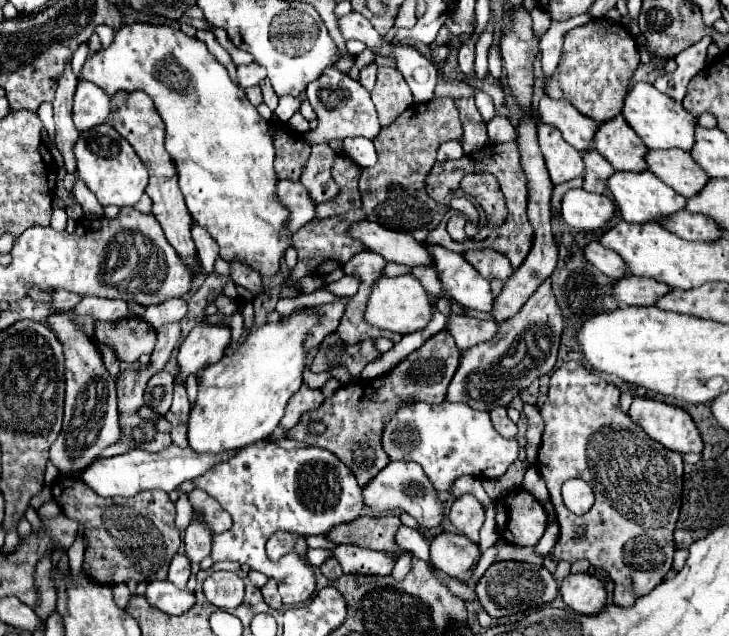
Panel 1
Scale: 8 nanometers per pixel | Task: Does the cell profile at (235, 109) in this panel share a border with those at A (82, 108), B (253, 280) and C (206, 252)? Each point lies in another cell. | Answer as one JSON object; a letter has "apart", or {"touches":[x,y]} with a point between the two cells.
{"A":{"touches":[96,85]},"B":{"touches":[246,264]},"C":{"touches":[209,234]}}

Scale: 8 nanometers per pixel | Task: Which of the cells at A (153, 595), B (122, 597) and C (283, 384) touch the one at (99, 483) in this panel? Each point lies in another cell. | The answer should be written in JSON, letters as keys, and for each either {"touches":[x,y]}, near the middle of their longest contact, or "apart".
{"A":"apart","B":"apart","C":{"touches":[208,453]}}

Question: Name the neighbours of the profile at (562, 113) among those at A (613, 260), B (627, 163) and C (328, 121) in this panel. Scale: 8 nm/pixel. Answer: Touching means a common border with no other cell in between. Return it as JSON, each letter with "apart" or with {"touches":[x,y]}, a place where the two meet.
{"A":"apart","B":{"touches":[593,135]},"C":"apart"}

